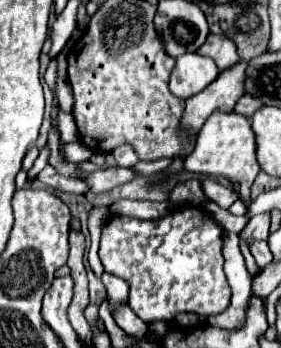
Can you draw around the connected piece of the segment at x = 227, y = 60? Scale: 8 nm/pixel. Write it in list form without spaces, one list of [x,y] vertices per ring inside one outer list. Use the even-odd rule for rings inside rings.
[[[209,35],[207,41],[197,49],[197,53],[211,57],[215,61],[215,65],[219,67],[219,71],[229,69],[229,67],[237,65],[237,61],[239,61],[235,43],[225,35]]]

